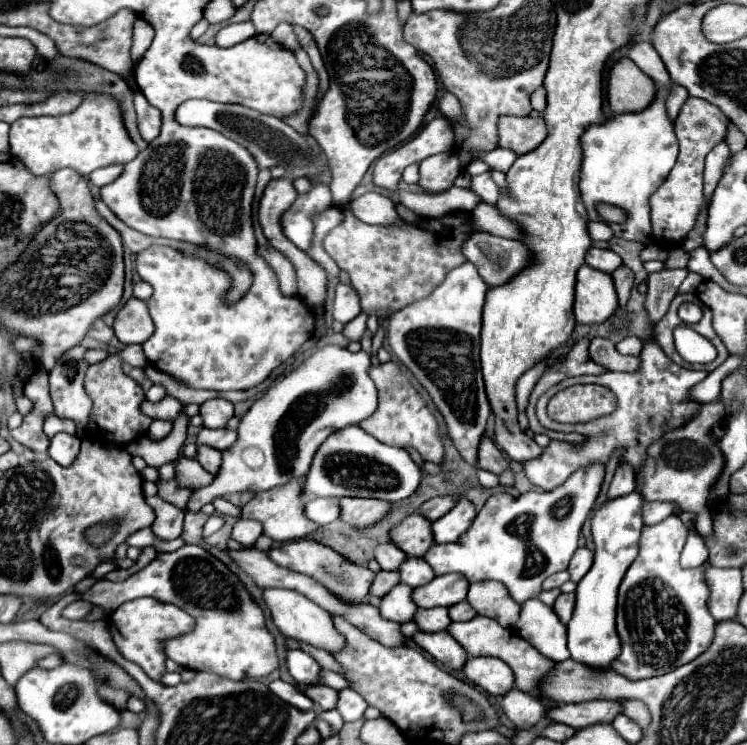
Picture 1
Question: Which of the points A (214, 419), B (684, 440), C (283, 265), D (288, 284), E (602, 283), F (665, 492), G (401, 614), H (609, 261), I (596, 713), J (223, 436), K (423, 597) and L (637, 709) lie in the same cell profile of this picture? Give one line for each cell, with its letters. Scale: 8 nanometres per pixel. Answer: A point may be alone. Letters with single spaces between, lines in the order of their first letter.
A
B F
C D
E
G
H
I
J
K
L

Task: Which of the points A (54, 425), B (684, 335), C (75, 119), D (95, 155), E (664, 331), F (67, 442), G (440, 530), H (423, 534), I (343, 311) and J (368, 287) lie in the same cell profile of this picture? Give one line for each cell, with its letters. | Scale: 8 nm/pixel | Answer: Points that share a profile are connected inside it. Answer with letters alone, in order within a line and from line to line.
A
B
C D
E
F
G
H
I
J

